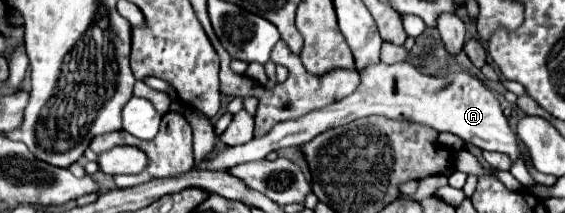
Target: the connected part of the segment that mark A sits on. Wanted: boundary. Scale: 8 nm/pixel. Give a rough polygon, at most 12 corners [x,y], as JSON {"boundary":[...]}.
{"boundary":[[409,61],[359,71],[355,93],[201,167],[223,171],[367,115],[529,159],[495,95]]}

